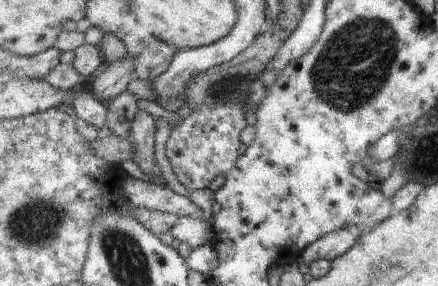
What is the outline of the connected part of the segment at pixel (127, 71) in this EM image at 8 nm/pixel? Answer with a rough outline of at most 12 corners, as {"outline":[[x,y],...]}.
{"outline":[[133,58],[108,65],[89,85],[108,104],[136,78]]}

